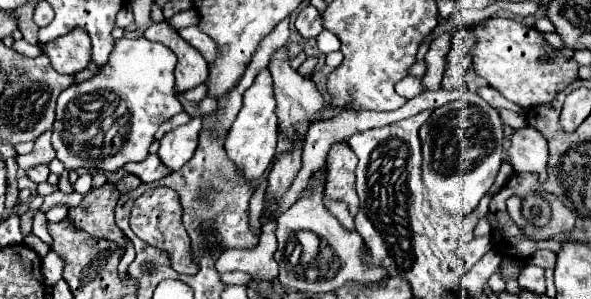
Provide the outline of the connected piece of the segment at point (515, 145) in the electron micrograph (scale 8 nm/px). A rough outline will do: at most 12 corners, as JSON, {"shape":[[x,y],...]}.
{"shape":[[532,126],[504,148],[516,172],[546,178],[548,142]]}

